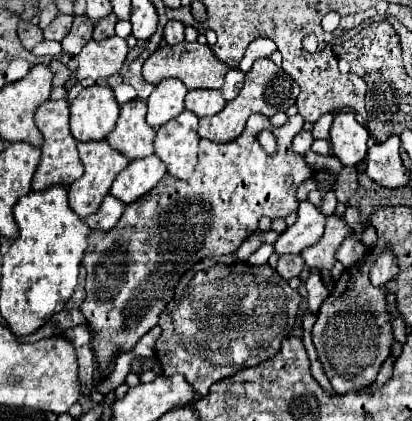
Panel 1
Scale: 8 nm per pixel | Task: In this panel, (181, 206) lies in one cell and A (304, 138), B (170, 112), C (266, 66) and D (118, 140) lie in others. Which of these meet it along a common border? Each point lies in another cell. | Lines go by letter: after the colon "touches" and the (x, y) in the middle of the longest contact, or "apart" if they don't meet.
A: touches (291, 143)
B: apart
C: touches (240, 132)
D: apart

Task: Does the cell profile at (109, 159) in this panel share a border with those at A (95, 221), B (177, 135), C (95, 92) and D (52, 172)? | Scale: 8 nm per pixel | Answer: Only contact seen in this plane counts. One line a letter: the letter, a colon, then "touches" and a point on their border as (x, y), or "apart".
A: touches (98, 206)
B: apart
C: touches (92, 140)
D: touches (82, 165)

